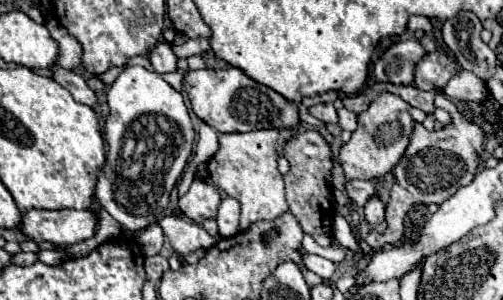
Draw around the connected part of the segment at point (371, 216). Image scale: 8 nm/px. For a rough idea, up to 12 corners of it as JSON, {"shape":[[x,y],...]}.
{"shape":[[377,195],[365,205],[365,219],[373,227],[385,219],[385,203]]}

